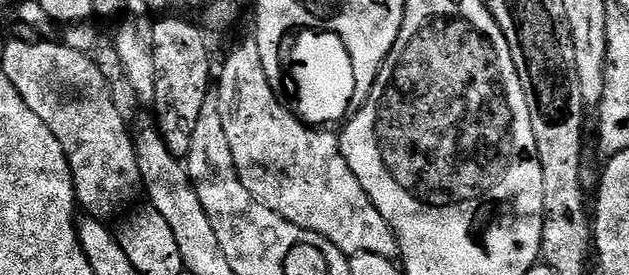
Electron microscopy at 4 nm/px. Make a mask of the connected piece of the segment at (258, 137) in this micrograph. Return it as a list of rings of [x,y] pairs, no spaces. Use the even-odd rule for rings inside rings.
[[[257,42],[244,44],[230,61],[230,71],[238,83],[250,82],[238,91],[234,99],[234,116],[225,124],[232,147],[232,156],[238,166],[239,175],[248,190],[262,202],[265,207],[284,217],[294,227],[316,233],[348,257],[355,255],[383,255],[385,259],[394,259],[399,254],[398,238],[394,230],[387,225],[368,193],[360,185],[356,173],[342,155],[339,136],[315,129],[302,122],[297,114],[280,98],[279,92],[271,83],[266,72],[266,62],[261,56]]]

